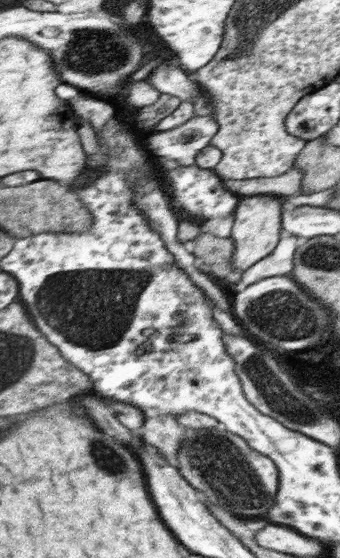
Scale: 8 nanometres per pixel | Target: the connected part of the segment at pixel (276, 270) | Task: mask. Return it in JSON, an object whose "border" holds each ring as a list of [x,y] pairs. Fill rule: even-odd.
{"border":[[[287,234],[284,239],[280,239],[279,246],[276,247],[272,254],[254,266],[246,269],[239,277],[234,279],[236,293],[244,291],[252,283],[274,276],[286,276],[292,273],[294,268],[294,254],[298,246],[303,242],[303,239],[298,236]]]}

